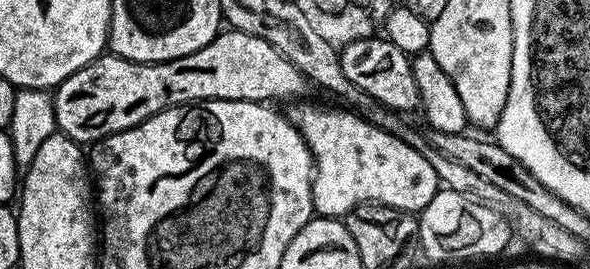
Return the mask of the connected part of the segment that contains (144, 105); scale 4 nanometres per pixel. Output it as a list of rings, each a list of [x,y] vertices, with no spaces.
[[[235,29],[221,30],[216,38],[202,49],[190,53],[186,57],[171,59],[165,63],[135,63],[122,59],[118,55],[105,53],[90,65],[78,69],[52,95],[56,129],[59,134],[70,137],[81,145],[91,145],[108,135],[130,129],[159,111],[168,107],[180,107],[184,103],[200,103],[204,99],[229,99],[230,101],[250,101],[267,104],[268,99],[288,99],[296,101],[304,90],[309,90],[308,78],[298,70],[270,41],[262,41],[262,37],[254,37],[250,33],[242,33]]]

